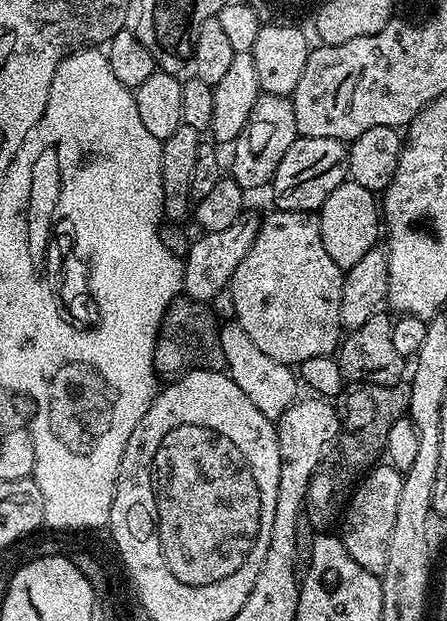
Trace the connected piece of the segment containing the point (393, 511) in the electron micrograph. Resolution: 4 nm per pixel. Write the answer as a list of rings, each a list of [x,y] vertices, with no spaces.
[[[387,461],[376,466],[356,484],[351,498],[342,512],[342,522],[338,527],[341,541],[346,545],[346,553],[370,573],[381,576],[386,569],[386,553],[390,553],[390,537],[394,533],[394,521],[398,518],[398,497],[402,493],[403,474]]]

